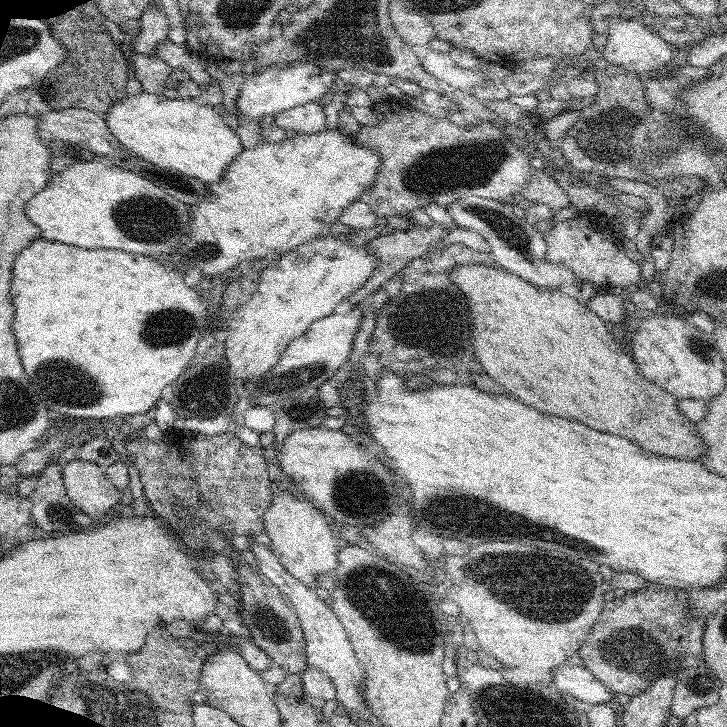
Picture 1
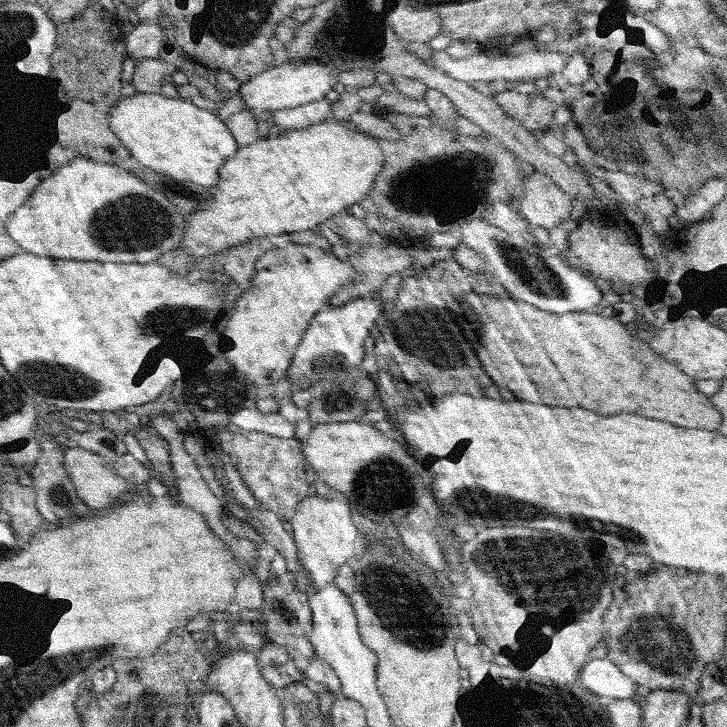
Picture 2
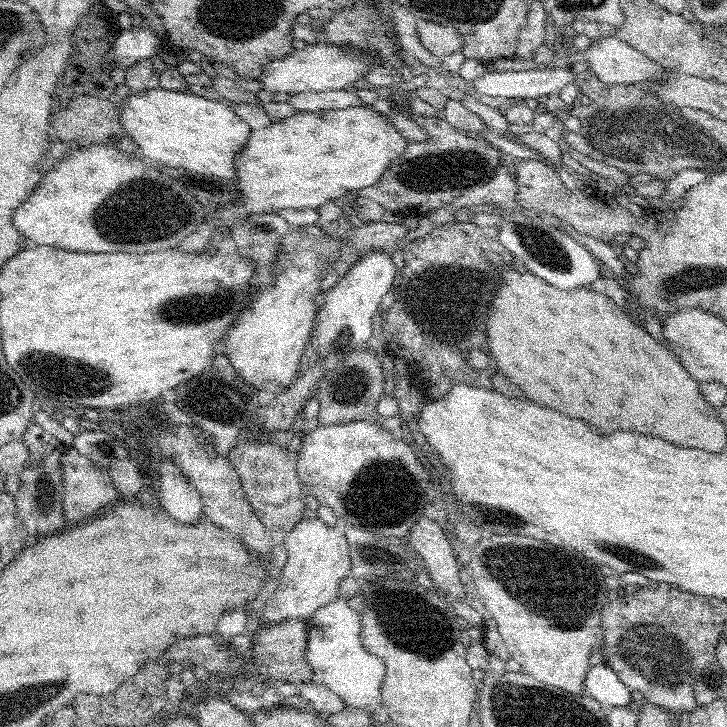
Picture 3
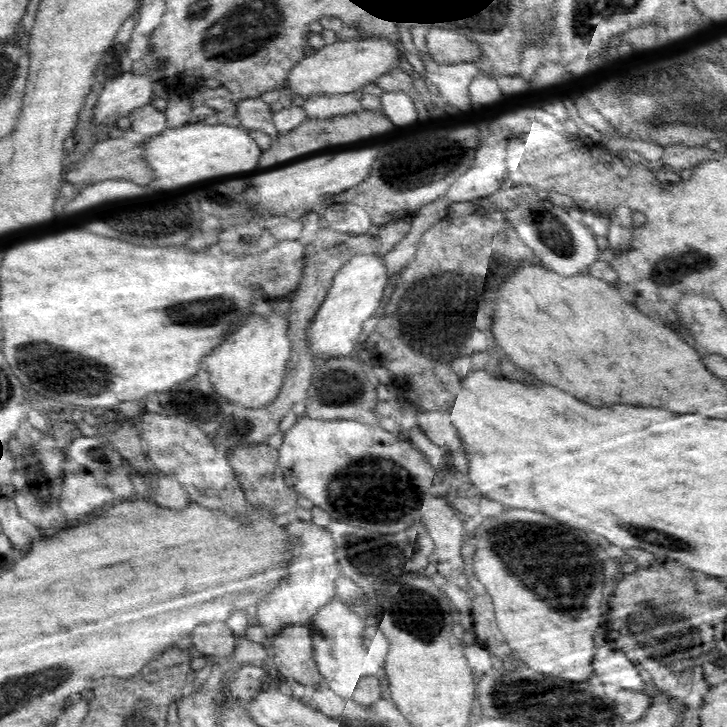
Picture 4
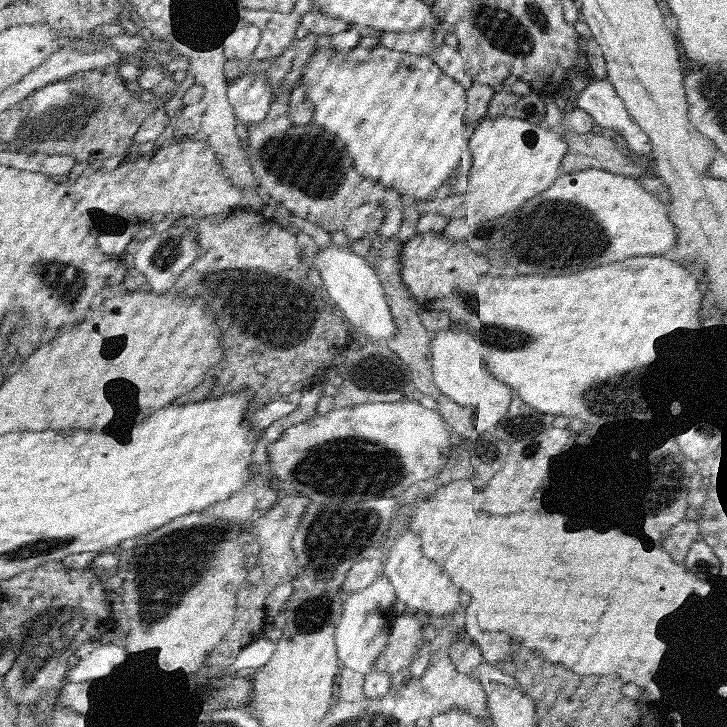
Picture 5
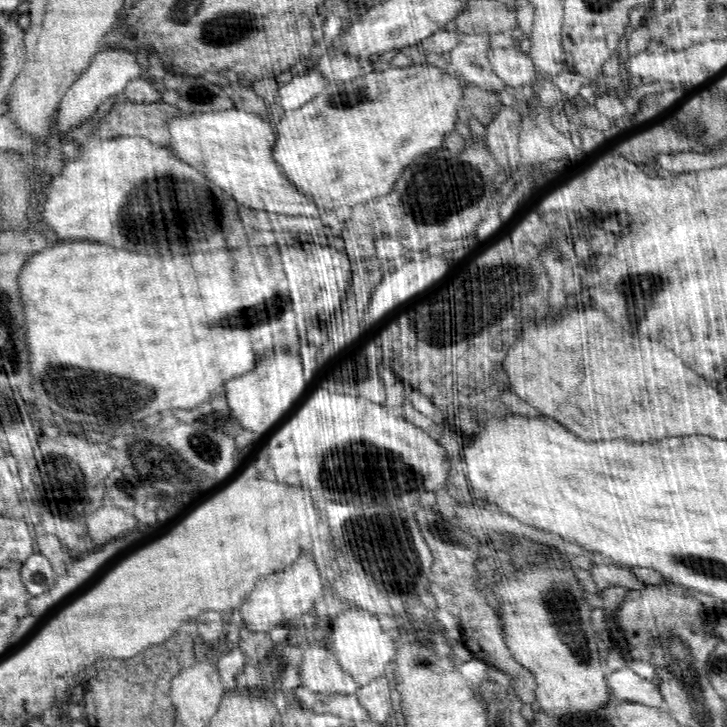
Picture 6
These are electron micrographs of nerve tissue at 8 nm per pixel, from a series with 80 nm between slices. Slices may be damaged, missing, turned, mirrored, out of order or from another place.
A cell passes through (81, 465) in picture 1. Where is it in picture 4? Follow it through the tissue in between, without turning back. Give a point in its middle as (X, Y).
(80, 492)

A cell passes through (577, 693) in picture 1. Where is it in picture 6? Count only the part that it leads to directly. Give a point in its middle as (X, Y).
(624, 684)

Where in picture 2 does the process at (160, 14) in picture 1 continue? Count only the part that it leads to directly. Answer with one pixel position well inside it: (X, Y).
(146, 42)

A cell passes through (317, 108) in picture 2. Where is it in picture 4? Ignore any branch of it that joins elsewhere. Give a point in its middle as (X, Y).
(334, 104)

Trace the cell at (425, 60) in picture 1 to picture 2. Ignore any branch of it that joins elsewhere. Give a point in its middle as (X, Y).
(489, 67)

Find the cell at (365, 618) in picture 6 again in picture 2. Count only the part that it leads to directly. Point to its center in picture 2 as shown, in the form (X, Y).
(335, 632)

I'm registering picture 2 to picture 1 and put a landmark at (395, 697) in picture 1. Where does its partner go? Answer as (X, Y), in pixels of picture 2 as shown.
(401, 687)

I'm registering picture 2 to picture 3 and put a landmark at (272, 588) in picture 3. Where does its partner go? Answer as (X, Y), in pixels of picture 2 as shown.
(284, 567)

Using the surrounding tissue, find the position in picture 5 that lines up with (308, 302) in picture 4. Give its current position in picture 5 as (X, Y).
(403, 304)

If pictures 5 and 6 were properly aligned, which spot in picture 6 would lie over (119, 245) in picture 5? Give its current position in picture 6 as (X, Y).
(601, 249)

